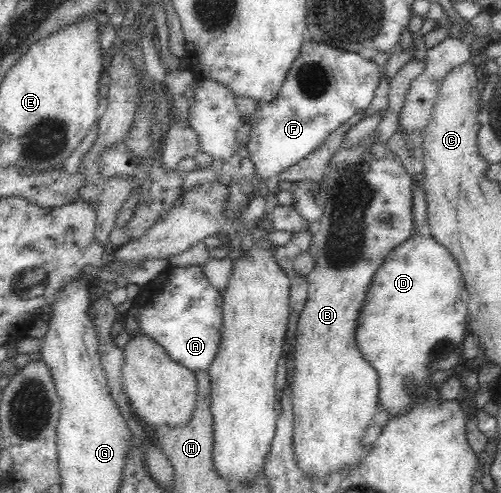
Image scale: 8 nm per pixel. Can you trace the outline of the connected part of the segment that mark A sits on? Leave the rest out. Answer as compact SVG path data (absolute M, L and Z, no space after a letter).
M199 265L186 267L168 267L157 279L142 287L141 292L134 298L131 307L121 316L124 330L129 337L145 335L161 345L165 353L173 361L197 374L207 371L220 349L220 340L224 327L222 321L223 298L207 281L205 273Z

